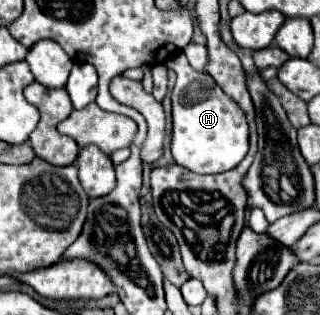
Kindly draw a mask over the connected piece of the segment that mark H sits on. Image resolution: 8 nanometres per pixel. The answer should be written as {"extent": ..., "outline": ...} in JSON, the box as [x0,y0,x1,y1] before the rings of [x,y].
{"extent":[166,52,248,174],"outline":[[[182,52],[170,56],[166,66],[178,74],[178,80],[172,90],[172,142],[170,152],[178,166],[196,172],[196,174],[220,174],[232,170],[242,162],[248,152],[248,122],[240,106],[212,80],[210,74],[194,70]]]}

